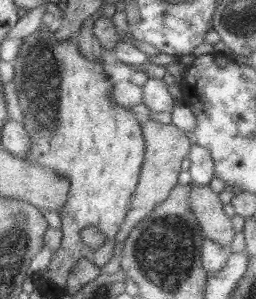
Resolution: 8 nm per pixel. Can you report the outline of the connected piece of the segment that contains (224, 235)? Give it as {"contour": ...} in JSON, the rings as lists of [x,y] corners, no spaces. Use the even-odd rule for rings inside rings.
{"contour":[[[190,182],[189,208],[202,230],[203,236],[216,244],[229,248],[234,236],[232,222],[224,214],[218,195],[208,185]]]}

